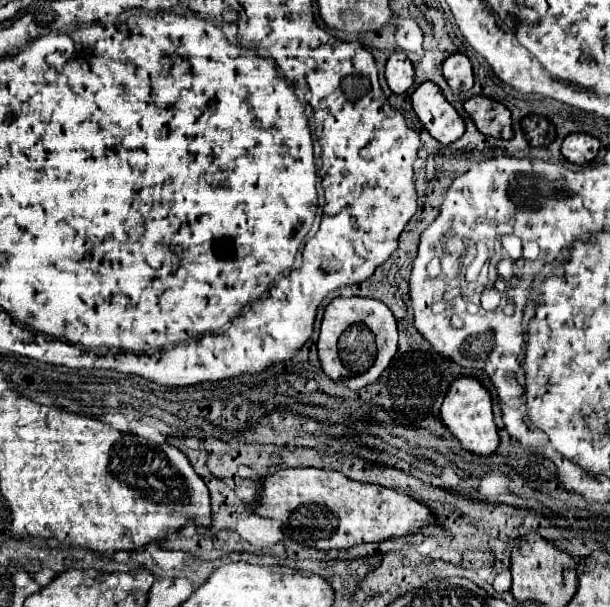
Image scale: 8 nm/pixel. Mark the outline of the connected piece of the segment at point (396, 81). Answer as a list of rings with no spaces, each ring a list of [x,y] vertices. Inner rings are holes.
[[[392,53],[386,63],[386,81],[392,93],[402,95],[406,93],[414,83],[414,67],[410,59],[404,53]]]

